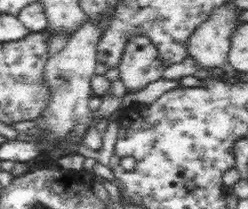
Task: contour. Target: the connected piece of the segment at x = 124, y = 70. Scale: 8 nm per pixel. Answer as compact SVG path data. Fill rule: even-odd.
M137 33L125 41L119 63L119 78L124 87L144 89L149 83L163 78L165 65L150 38Z

